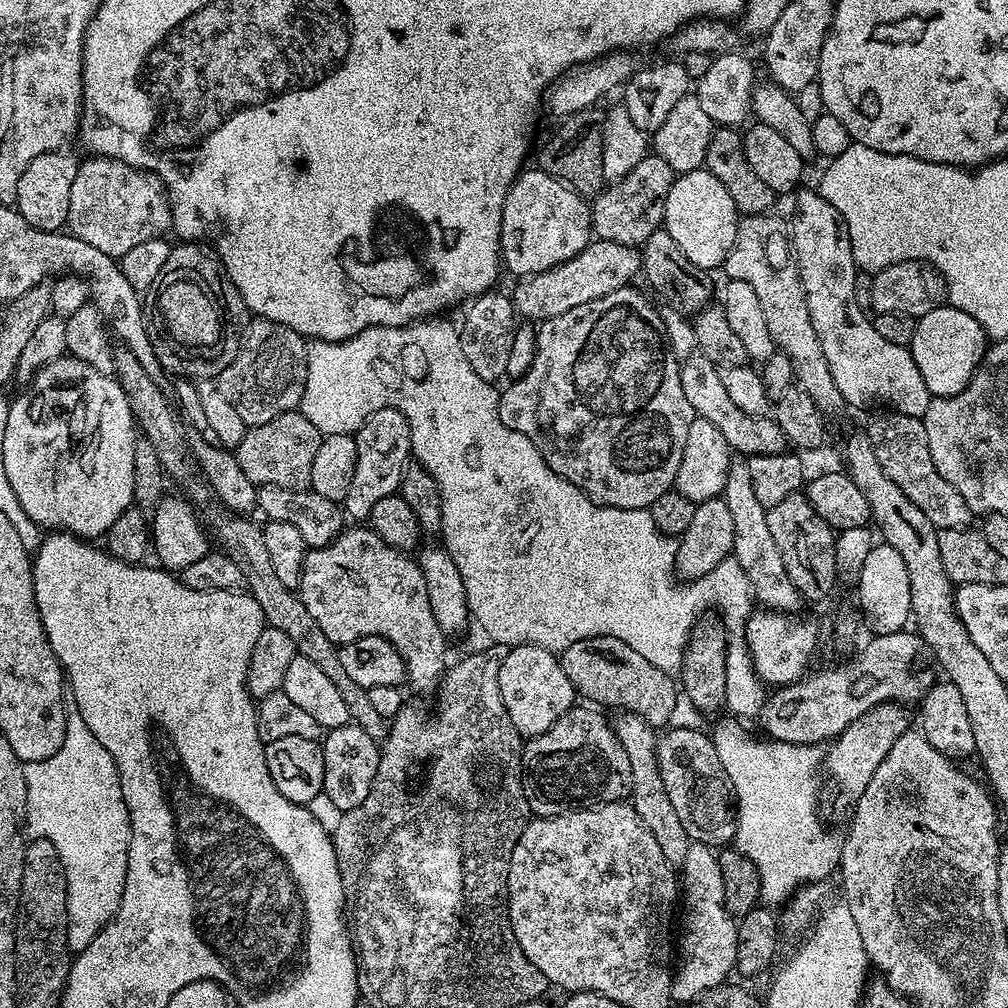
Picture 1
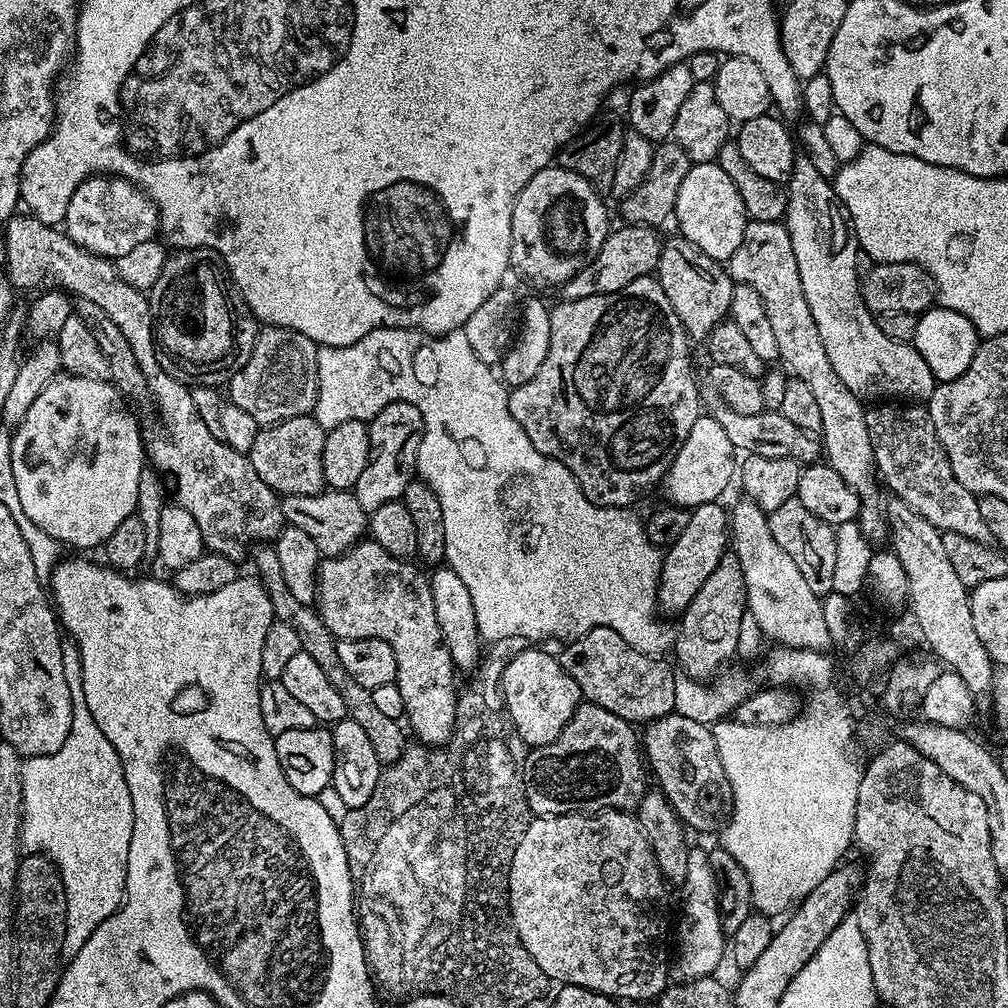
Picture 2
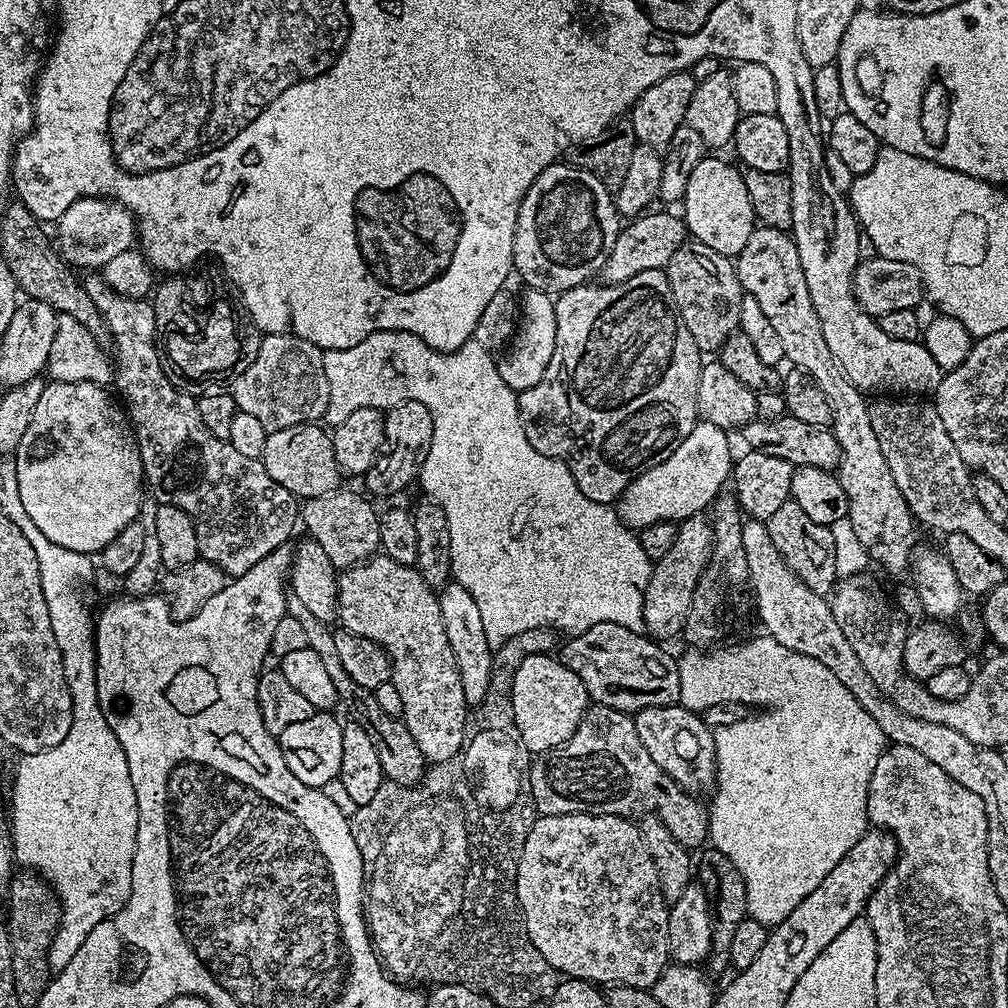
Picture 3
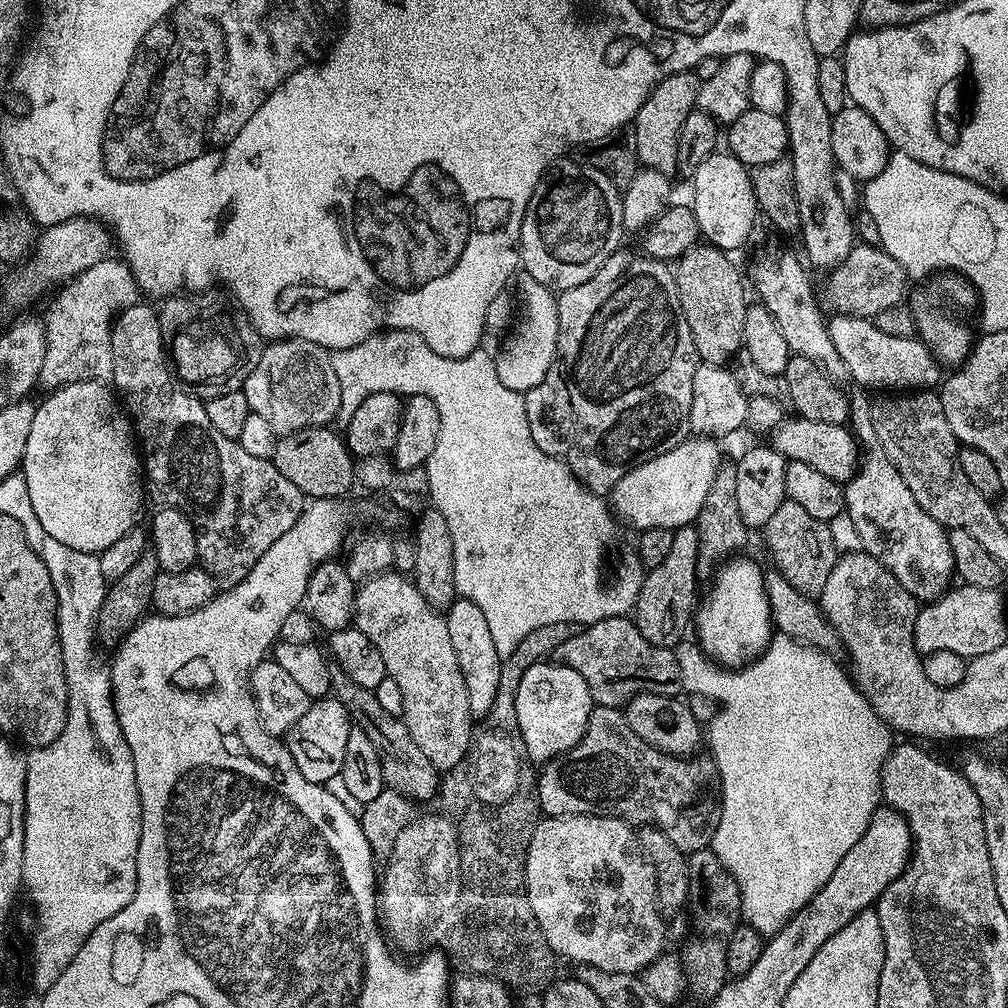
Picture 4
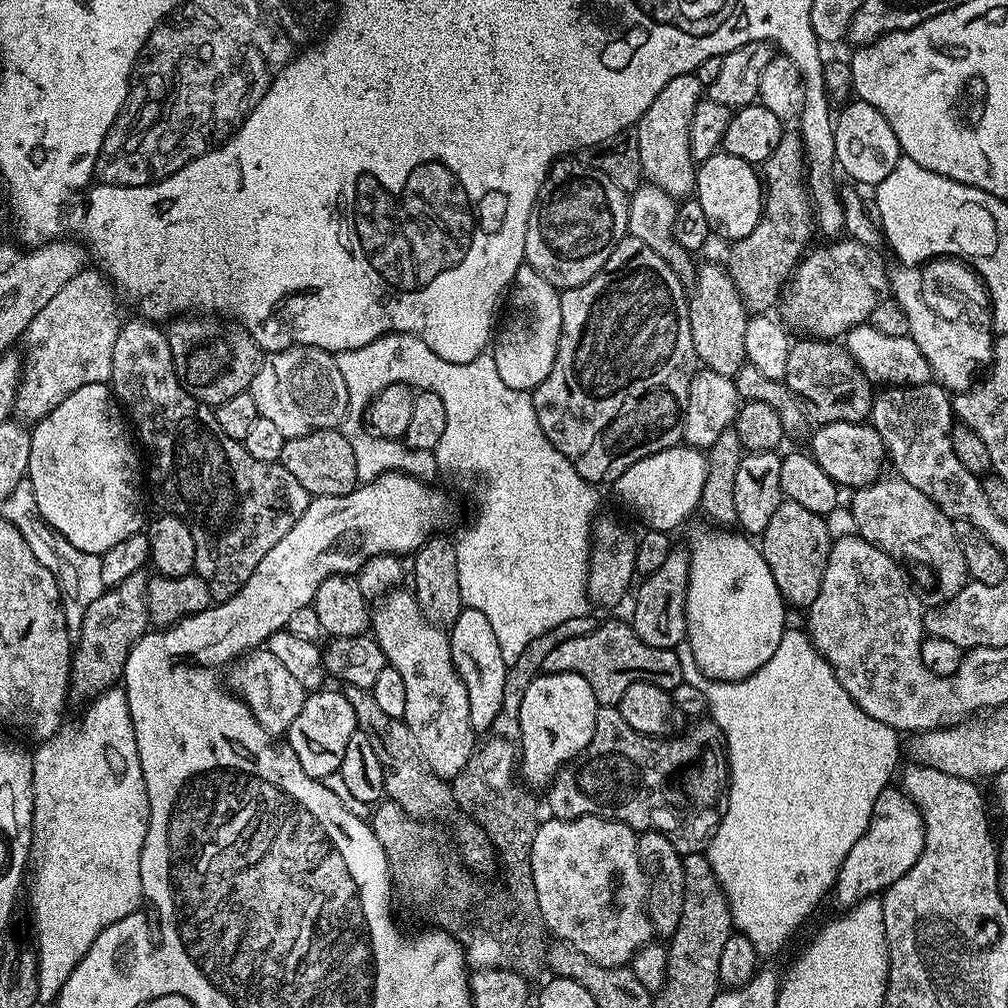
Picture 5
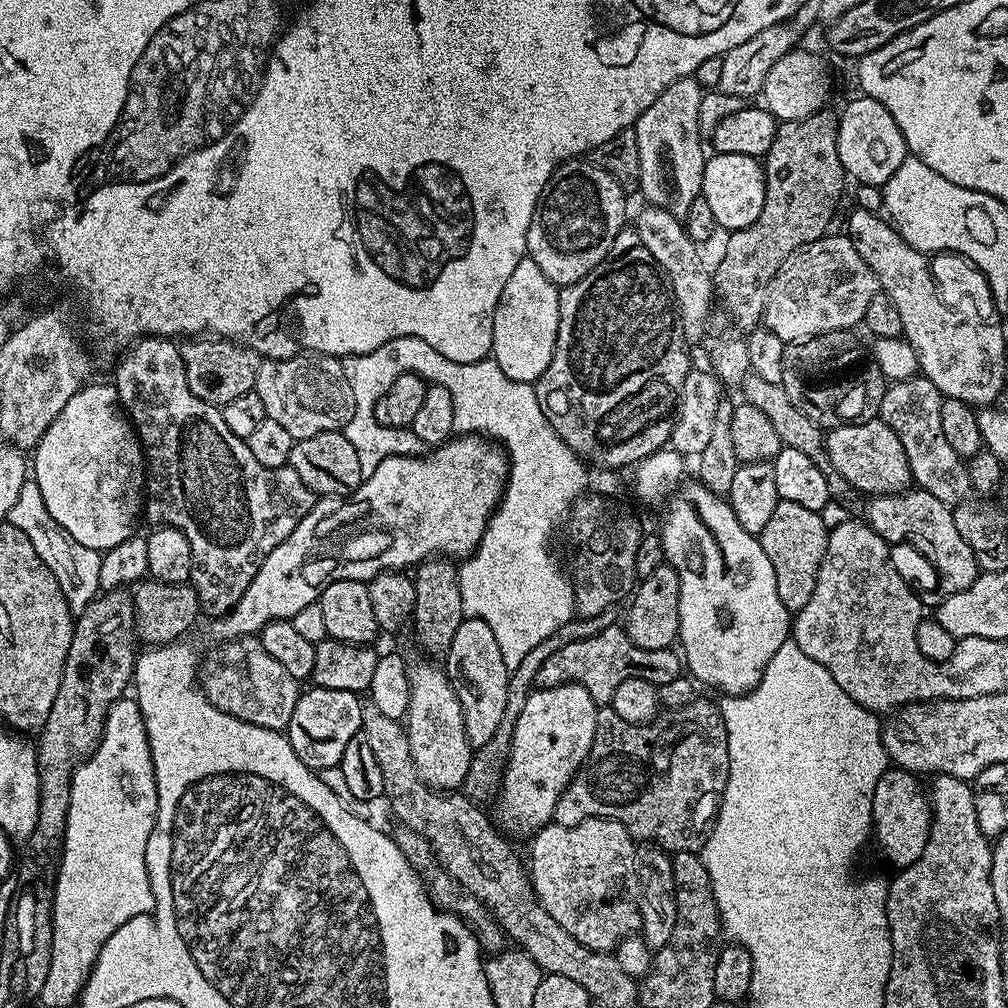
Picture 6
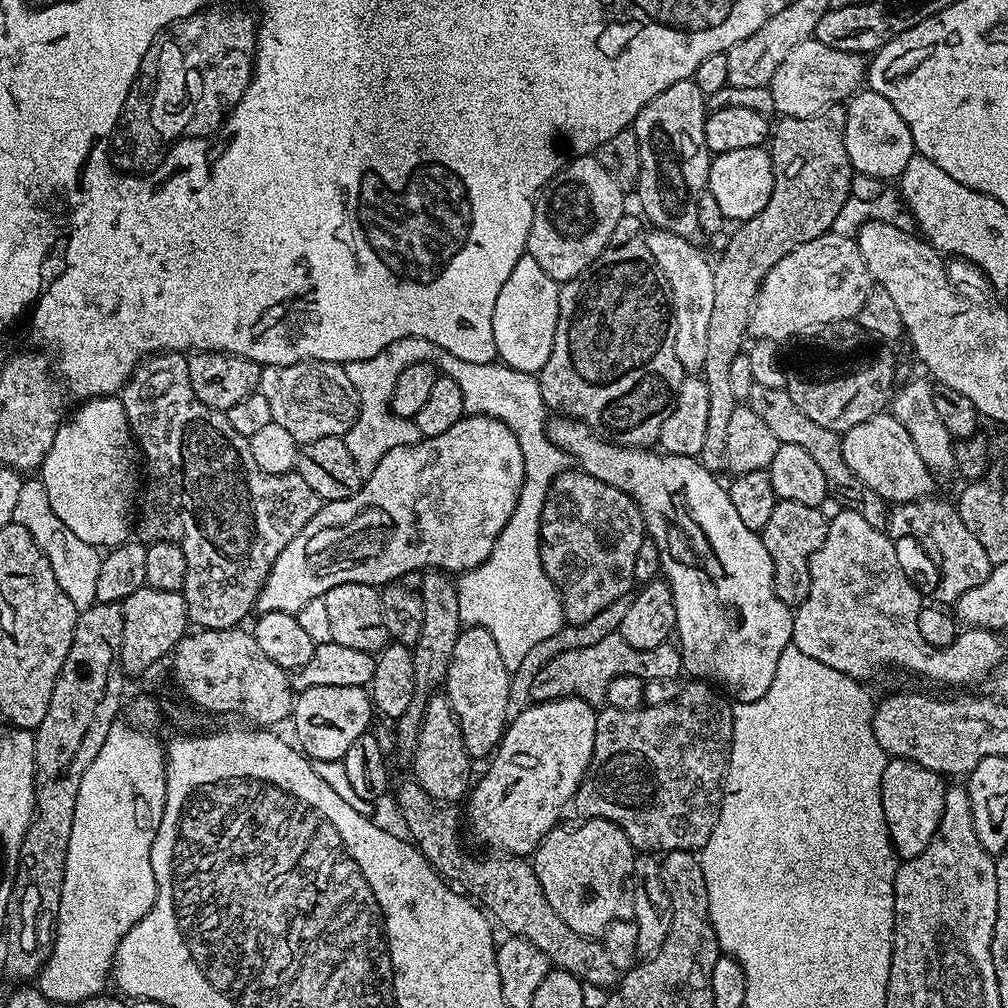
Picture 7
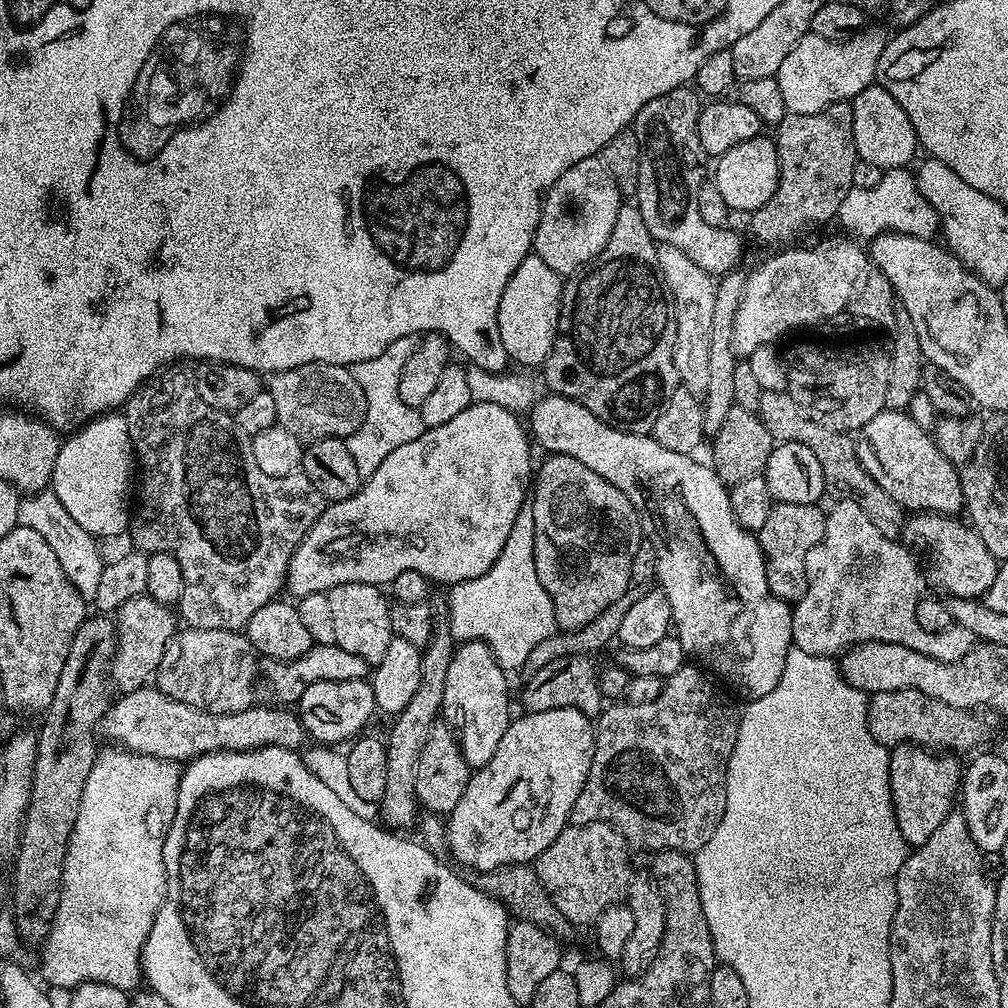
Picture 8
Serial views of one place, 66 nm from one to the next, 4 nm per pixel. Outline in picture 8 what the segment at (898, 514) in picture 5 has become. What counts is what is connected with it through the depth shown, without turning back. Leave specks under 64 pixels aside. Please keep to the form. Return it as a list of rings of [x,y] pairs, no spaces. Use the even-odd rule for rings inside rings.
[[[921,512],[911,517],[910,528],[912,524],[913,534],[921,536],[925,546],[932,551],[940,584],[948,591],[947,595],[975,600],[982,598],[990,586],[994,586],[998,561],[994,554],[990,554],[990,550],[986,550],[986,542],[982,542],[976,529],[961,520],[956,516],[944,516],[940,512]]]

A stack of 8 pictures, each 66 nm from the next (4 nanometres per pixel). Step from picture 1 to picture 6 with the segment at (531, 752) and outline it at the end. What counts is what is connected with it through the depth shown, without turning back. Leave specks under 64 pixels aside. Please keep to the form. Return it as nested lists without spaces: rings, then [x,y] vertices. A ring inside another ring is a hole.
[[[703,698],[692,700],[684,708],[675,709],[669,716],[672,716],[669,720],[660,718],[651,724],[631,724],[622,718],[618,718],[618,714],[614,714],[611,706],[601,707],[596,714],[596,729],[594,730],[592,749],[588,759],[584,762],[584,767],[578,769],[576,777],[566,786],[562,798],[558,798],[558,806],[554,817],[555,823],[562,826],[578,826],[578,822],[592,820],[596,816],[601,816],[603,820],[622,822],[622,826],[626,826],[626,830],[632,835],[632,839],[637,842],[659,844],[669,854],[678,852],[699,853],[704,846],[706,833],[711,829],[716,813],[720,810],[720,799],[724,797],[724,787],[728,781],[730,754],[728,753],[728,739],[726,738],[726,722],[720,713],[719,703],[713,702],[711,704],[710,701],[703,700]]]

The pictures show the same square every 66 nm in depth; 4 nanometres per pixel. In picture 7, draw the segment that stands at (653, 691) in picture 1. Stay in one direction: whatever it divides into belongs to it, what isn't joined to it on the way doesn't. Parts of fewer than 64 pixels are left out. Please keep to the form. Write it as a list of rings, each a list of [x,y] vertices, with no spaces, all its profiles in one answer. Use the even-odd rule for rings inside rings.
[[[618,634],[602,638],[602,642],[594,642],[594,646],[582,646],[578,650],[566,650],[558,654],[558,658],[550,658],[542,670],[538,670],[534,683],[530,685],[532,700],[565,700],[567,696],[576,696],[585,700],[592,708],[599,709],[610,682],[619,676],[633,676],[639,680],[650,678],[677,679],[682,672],[680,649],[669,642],[662,646],[654,646],[650,650],[638,650],[630,646]]]

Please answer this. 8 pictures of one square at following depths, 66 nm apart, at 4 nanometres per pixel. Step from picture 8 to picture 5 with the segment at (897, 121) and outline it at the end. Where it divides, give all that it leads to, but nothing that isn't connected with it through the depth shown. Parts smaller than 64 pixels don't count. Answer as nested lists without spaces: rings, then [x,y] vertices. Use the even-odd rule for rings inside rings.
[[[852,100],[838,112],[833,123],[835,156],[840,170],[844,170],[853,183],[874,188],[886,178],[902,158],[900,143],[884,115],[864,100]]]

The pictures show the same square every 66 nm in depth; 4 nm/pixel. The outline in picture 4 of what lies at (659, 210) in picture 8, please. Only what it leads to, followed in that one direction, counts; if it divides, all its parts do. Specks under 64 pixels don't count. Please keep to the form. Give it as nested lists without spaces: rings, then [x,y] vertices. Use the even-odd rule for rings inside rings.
[[[692,70],[670,74],[658,82],[651,94],[642,100],[642,110],[638,110],[636,115],[634,131],[638,158],[643,167],[658,170],[667,177],[677,171],[679,131],[687,116],[696,108],[700,82]]]

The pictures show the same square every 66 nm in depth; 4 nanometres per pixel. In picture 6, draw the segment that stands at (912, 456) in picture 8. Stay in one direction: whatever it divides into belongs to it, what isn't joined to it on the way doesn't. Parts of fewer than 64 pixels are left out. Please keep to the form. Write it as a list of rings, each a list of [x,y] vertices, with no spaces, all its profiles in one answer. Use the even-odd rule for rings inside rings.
[[[862,420],[855,424],[839,424],[826,436],[826,447],[830,462],[842,478],[846,478],[849,489],[877,496],[889,496],[891,492],[907,492],[913,483],[912,471],[898,442],[898,434],[885,420]]]

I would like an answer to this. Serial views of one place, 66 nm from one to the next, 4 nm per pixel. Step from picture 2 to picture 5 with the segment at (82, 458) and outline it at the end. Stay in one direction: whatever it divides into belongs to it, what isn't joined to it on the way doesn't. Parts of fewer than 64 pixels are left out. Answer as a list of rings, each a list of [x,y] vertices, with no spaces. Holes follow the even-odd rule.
[[[92,383],[80,387],[63,399],[50,414],[37,421],[31,433],[27,479],[34,490],[40,516],[60,536],[76,549],[101,556],[115,543],[143,529],[142,456],[127,415],[108,384]]]

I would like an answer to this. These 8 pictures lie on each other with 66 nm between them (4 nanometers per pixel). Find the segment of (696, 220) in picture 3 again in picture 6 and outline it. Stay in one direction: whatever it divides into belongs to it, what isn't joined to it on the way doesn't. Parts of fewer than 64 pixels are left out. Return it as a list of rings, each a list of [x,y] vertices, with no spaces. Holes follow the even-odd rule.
[[[716,152],[709,155],[704,162],[704,177],[700,191],[714,213],[717,225],[721,229],[728,228],[729,233],[750,226],[758,214],[762,214],[762,202],[766,202],[766,182],[764,166],[757,157],[746,154],[722,154]]]

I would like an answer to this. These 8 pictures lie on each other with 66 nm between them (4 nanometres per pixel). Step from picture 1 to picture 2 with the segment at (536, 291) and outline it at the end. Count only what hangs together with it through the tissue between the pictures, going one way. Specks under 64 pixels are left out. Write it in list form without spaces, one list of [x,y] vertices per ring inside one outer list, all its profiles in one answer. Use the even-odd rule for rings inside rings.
[[[641,224],[621,227],[617,232],[616,229],[609,231],[606,242],[602,242],[602,250],[598,250],[596,257],[582,271],[574,274],[574,278],[563,284],[564,300],[617,292],[630,286],[630,282],[655,273],[662,247],[662,236],[659,236],[659,231],[655,227],[644,227]]]

